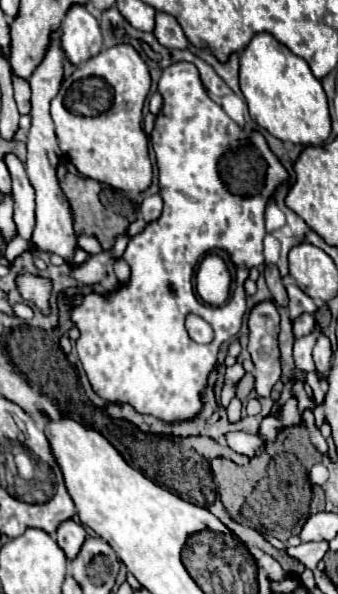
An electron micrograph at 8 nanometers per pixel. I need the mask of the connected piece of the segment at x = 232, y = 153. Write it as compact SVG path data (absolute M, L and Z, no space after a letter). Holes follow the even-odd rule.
M180 61L166 67L160 77L158 91L164 99L164 105L156 117L150 141L156 153L160 195L164 199L162 215L150 225L146 225L146 229L140 235L130 237L128 247L122 255L122 259L126 259L126 263L130 265L130 279L126 283L120 283L118 289L112 289L106 295L92 291L88 295L68 297L68 303L70 317L80 331L76 351L92 389L106 401L130 403L142 415L152 415L160 421L174 423L188 421L200 415L200 411L204 409L202 391L208 387L208 375L216 367L220 345L240 331L242 317L246 313L244 281L248 277L248 269L264 263L262 255L262 239L266 235L264 207L266 201L274 195L276 187L288 179L288 173L274 157L274 153L264 149L266 141L258 131L244 133L224 113L224 109L208 97L206 89L200 83L198 69L192 63ZM212 249L226 251L232 259L232 265L236 267L236 287L222 307L214 307L200 301L192 287L192 279L196 273L196 265L200 263L200 257L208 255ZM190 313L202 317L212 325L214 329L212 343L198 345L188 337L184 321Z

